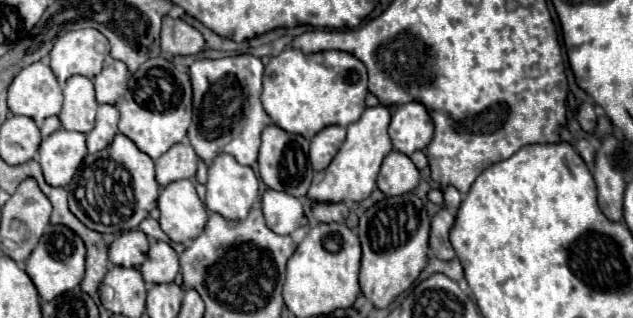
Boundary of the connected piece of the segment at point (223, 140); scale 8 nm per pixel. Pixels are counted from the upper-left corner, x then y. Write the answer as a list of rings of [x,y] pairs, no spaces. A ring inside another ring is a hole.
[[[250,54],[228,56],[220,60],[204,58],[196,60],[190,66],[194,116],[188,128],[188,140],[198,158],[206,162],[206,166],[210,166],[222,152],[236,156],[242,166],[252,166],[258,160],[260,134],[264,126],[270,124],[270,118],[260,102],[262,76],[264,64],[260,62],[260,58],[254,58]]]

